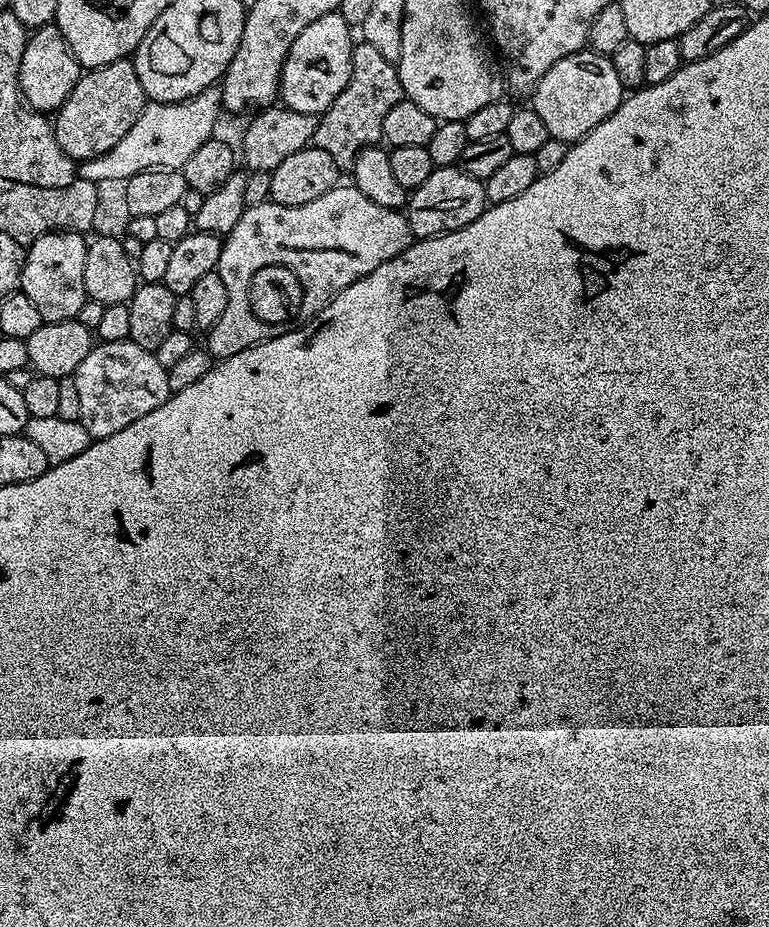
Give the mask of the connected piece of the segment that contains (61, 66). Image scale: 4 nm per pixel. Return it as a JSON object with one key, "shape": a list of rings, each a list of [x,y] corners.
{"shape":[[[55,23],[35,29],[29,35],[20,63],[20,94],[27,107],[35,112],[55,113],[66,102],[70,90],[74,90],[81,75],[80,64],[74,58],[66,38],[62,38],[62,30],[58,30]]]}

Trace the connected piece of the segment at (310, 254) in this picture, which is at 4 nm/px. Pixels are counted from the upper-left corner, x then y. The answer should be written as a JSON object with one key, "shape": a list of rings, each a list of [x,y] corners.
{"shape":[[[343,186],[334,187],[326,194],[322,194],[322,198],[314,198],[314,202],[306,202],[302,206],[282,206],[281,204],[274,204],[271,202],[250,204],[244,209],[242,218],[238,218],[238,226],[234,226],[234,230],[230,230],[228,235],[223,237],[224,245],[222,246],[218,271],[222,282],[226,282],[226,311],[222,313],[222,318],[218,318],[216,325],[214,325],[213,328],[207,329],[206,332],[206,336],[208,336],[206,347],[217,361],[230,358],[234,354],[238,354],[250,346],[261,344],[264,340],[286,334],[292,328],[304,327],[304,325],[315,318],[316,314],[323,310],[339,292],[346,290],[346,286],[358,282],[358,278],[370,275],[374,269],[378,266],[382,266],[382,262],[390,262],[390,258],[402,254],[414,243],[414,237],[410,230],[410,222],[403,211],[387,208],[386,206],[378,206],[378,202],[370,202],[370,198],[366,198],[366,194],[362,194],[362,190],[358,190],[355,186],[347,187],[348,188],[343,188]]]}

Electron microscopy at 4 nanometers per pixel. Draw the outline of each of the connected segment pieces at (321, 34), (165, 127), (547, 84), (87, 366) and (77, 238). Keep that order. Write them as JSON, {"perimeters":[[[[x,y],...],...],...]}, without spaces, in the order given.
{"perimeters":[[[[339,11],[328,12],[310,22],[290,46],[290,54],[280,75],[279,99],[283,107],[302,114],[319,117],[325,112],[346,86],[352,73],[353,29],[340,16]]],[[[219,87],[207,88],[189,100],[174,102],[173,104],[145,103],[142,114],[130,130],[126,130],[126,138],[114,146],[114,150],[106,150],[93,160],[81,160],[78,164],[79,179],[89,180],[100,186],[103,180],[117,180],[123,182],[134,174],[151,168],[179,168],[183,169],[186,158],[202,146],[202,142],[213,139],[216,119],[222,113]]],[[[581,50],[554,62],[542,74],[530,97],[530,107],[542,118],[551,139],[575,142],[610,118],[625,95],[626,89],[618,82],[611,59],[598,52]]],[[[130,339],[97,343],[90,354],[82,358],[74,379],[82,405],[79,420],[97,440],[126,430],[126,426],[138,422],[138,418],[146,418],[150,410],[158,410],[170,395],[167,368],[158,362],[154,352],[142,350],[142,346]]],[[[69,231],[48,232],[27,245],[19,291],[24,292],[26,298],[30,298],[30,302],[34,302],[34,307],[38,309],[43,323],[53,324],[54,322],[75,320],[78,310],[82,310],[82,306],[89,300],[86,294],[86,282],[82,282],[82,277],[86,274],[87,249],[88,240],[81,233]]]]}

